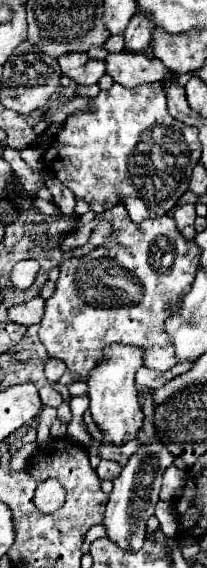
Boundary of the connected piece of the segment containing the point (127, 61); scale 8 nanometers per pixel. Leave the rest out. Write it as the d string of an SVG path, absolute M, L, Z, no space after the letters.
M109 53L107 55L107 75L111 75L115 79L115 83L131 89L137 87L141 83L155 83L155 81L163 81L169 77L169 71L161 65L159 59L147 59L141 53Z

